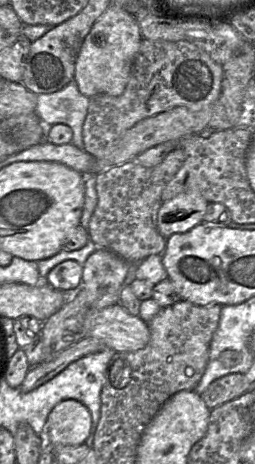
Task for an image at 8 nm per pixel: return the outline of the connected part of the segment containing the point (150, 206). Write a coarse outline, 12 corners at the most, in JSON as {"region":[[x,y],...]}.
{"region":[[130,160],[96,173],[87,231],[131,264],[164,252],[153,223],[181,168]]}

